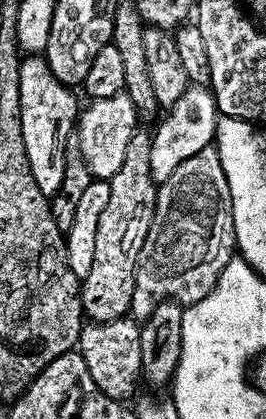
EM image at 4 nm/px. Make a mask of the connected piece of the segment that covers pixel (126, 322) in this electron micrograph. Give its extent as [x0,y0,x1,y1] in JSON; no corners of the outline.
[79,316,143,403]

